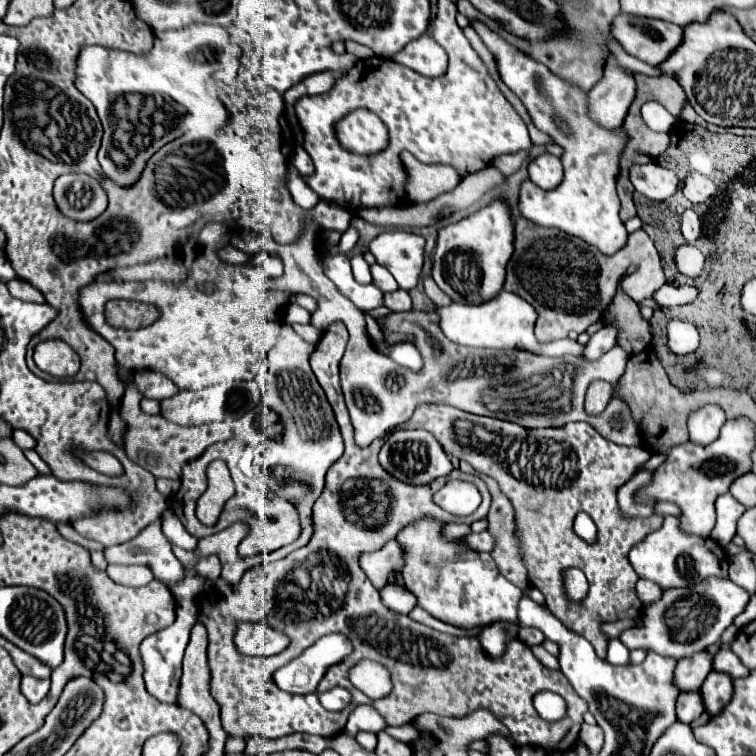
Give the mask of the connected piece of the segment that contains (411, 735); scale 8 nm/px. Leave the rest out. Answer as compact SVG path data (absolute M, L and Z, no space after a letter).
M411 724L403 725L401 727L387 726L385 731L395 739L406 743L409 743L411 740L417 738L418 736L418 732Z

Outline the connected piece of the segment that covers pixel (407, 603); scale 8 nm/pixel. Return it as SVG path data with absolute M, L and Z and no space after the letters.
M387 585L381 591L381 599L387 607L391 607L391 611L403 613L403 615L407 615L417 605L415 595L411 591L407 591L405 587L397 587L397 585Z

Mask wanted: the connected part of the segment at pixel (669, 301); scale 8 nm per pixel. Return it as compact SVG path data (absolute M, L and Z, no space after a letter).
M663 285L659 291L655 291L655 299L659 307L673 307L673 305L687 305L687 299L695 299L699 289L695 285L683 285L683 287L673 287L673 285Z

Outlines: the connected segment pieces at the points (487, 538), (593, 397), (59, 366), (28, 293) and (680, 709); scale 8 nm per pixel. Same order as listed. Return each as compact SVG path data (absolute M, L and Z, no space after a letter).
M483 531L483 533L471 533L467 537L467 545L475 551L493 551L495 547L495 537L489 533L489 531Z
M603 381L591 383L585 397L585 411L589 415L599 415L611 401L611 393L613 393L613 387L609 383L603 383Z
M50 339L35 349L35 365L55 377L73 377L79 370L80 359L61 339Z
M9 289L9 291L11 291L11 295L15 295L15 297L23 299L23 301L35 301L35 303L43 303L45 301L43 293L37 291L37 289Z
M683 691L677 699L677 719L683 723L691 723L705 711L701 691Z

